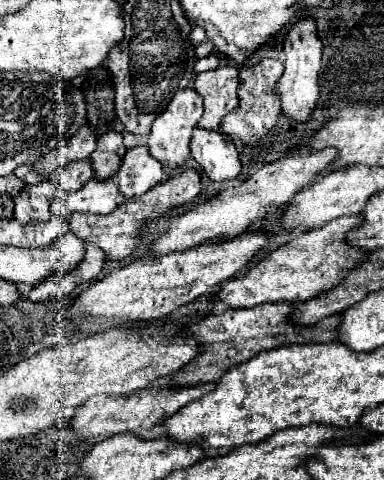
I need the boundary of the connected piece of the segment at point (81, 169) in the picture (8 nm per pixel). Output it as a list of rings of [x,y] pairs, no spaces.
[[[88,159],[86,161],[72,161],[66,167],[52,173],[52,177],[50,177],[50,181],[56,185],[56,189],[62,195],[82,189],[84,181],[90,181],[90,179],[92,179],[92,167],[90,167]]]

